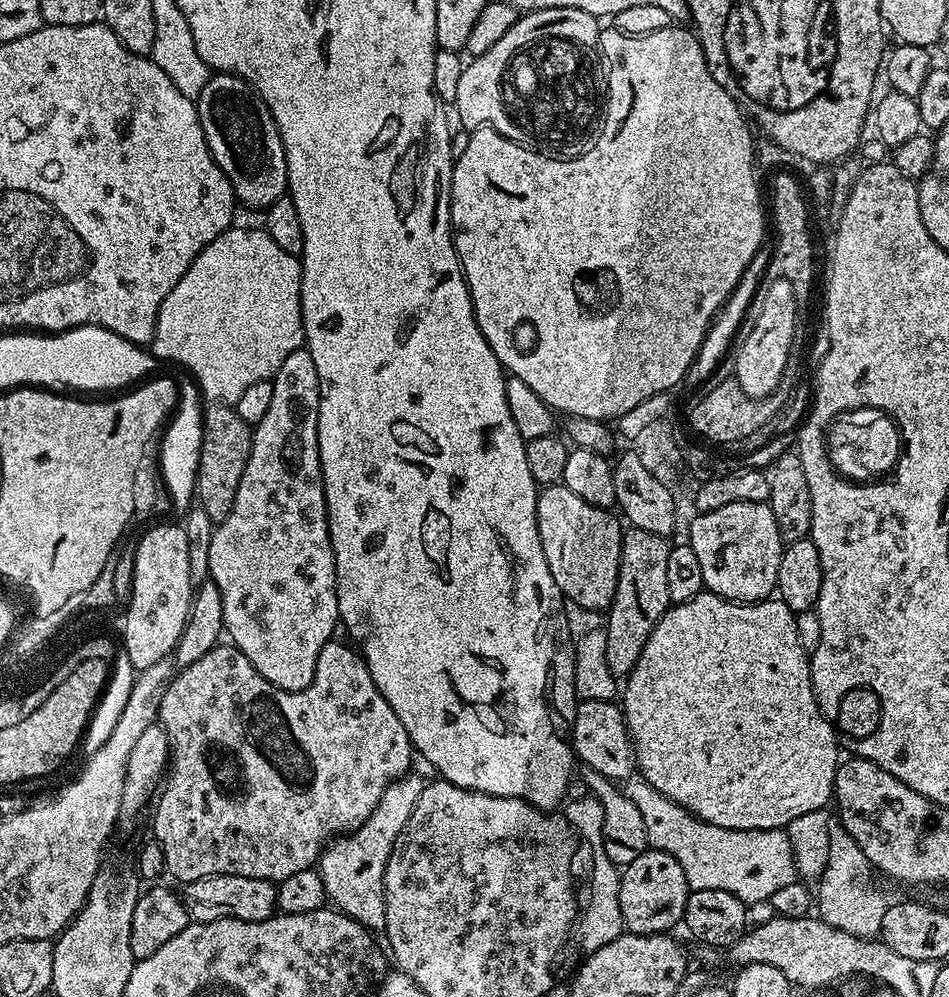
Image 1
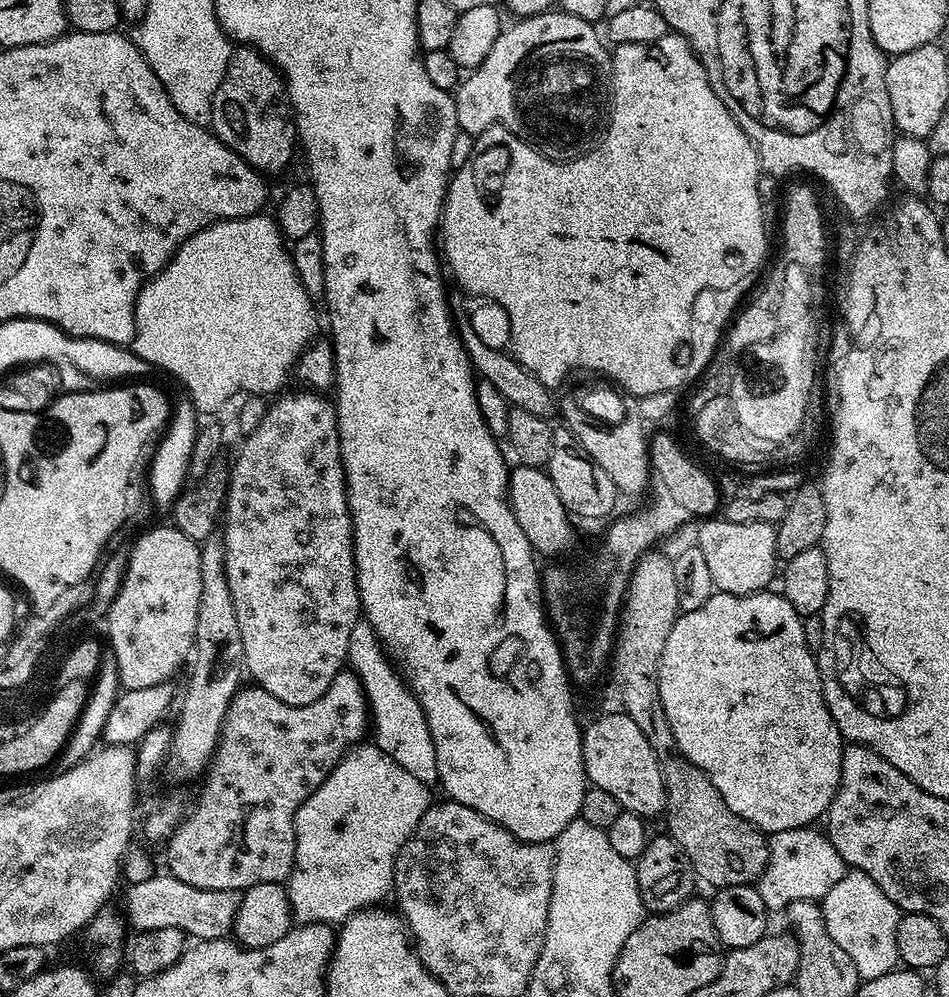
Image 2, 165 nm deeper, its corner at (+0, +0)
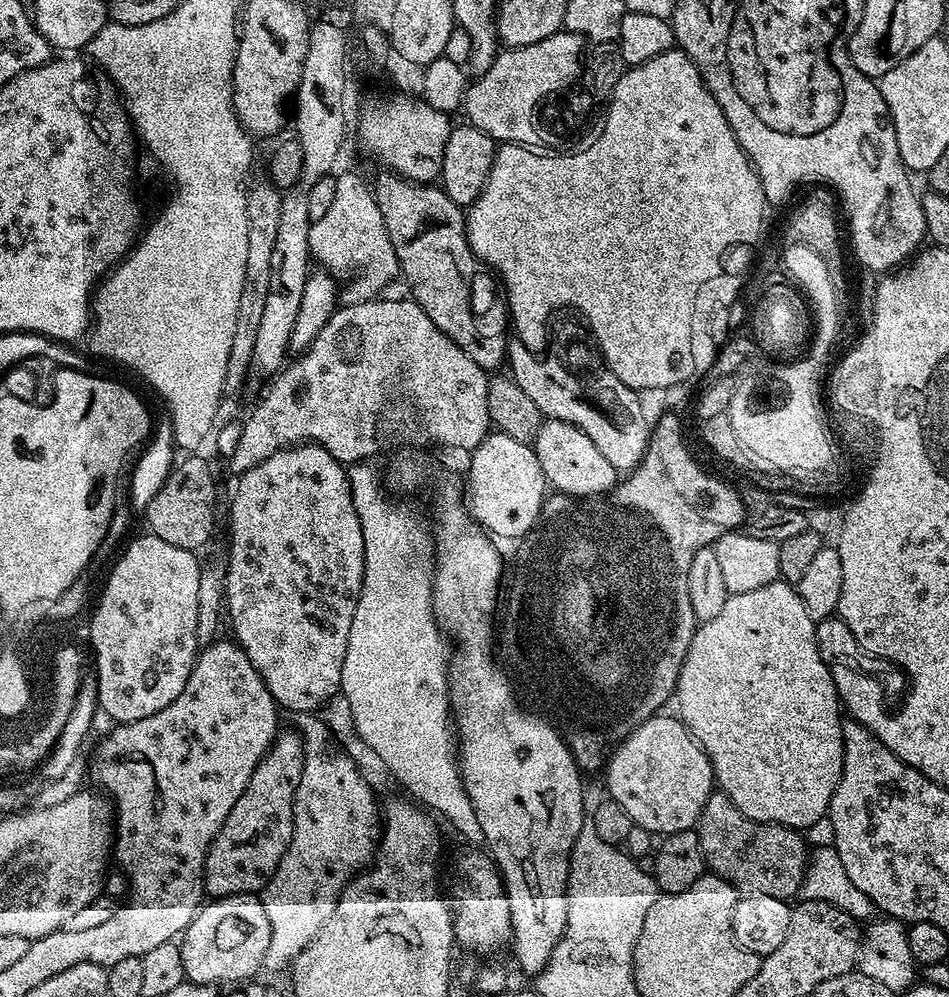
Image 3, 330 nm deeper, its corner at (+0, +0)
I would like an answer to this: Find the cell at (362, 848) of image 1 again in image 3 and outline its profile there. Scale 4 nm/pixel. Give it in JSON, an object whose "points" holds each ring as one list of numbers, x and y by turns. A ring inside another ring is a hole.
{"points":[[312,714,299,717,299,731,304,741,304,765,302,778,296,787,296,797,290,813,290,846,278,862,278,870,268,879,262,890,262,899,266,906,266,918,270,918,270,947,266,950,263,971,280,972,289,967,306,946,326,926,326,918,334,914,334,906,344,893,344,887,352,877,373,863,378,851,378,841,382,835,382,808,376,805,376,796,368,785,360,768,344,752,332,749,332,736,328,728]]}

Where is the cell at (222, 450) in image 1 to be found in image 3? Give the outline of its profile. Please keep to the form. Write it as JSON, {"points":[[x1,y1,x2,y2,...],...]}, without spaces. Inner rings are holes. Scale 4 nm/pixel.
{"points":[[188,454,184,461,177,463,162,482,158,494,150,498,148,507,143,509,142,516,148,519,147,531,151,535,162,538,162,542,170,542,170,546,182,546,182,550,196,552,212,536,216,528,216,476,212,468,200,454]]}

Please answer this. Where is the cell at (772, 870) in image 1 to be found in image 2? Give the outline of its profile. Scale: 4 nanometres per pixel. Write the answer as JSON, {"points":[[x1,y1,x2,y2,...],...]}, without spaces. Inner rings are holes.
{"points":[[809,826,771,833,768,840,768,865,758,881,762,902,766,902,769,913,783,913,799,900,822,901,825,894,846,873,844,859,838,850,834,850,823,831,816,830]]}

